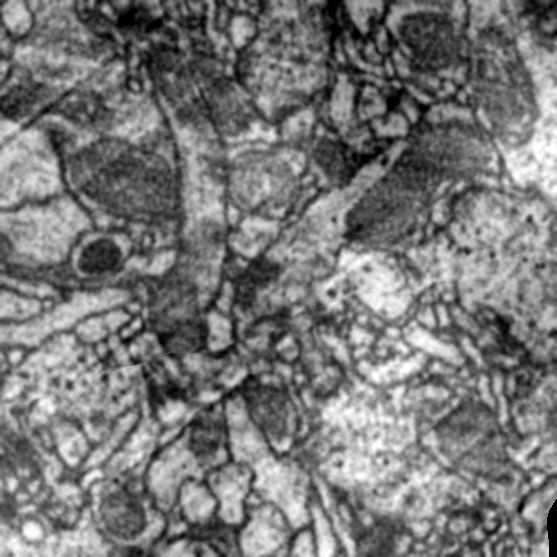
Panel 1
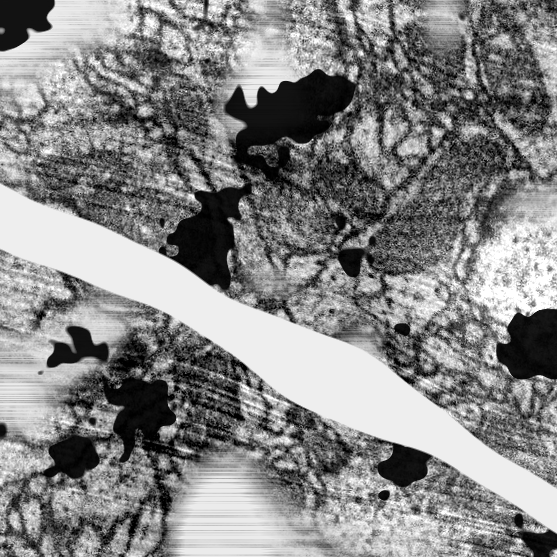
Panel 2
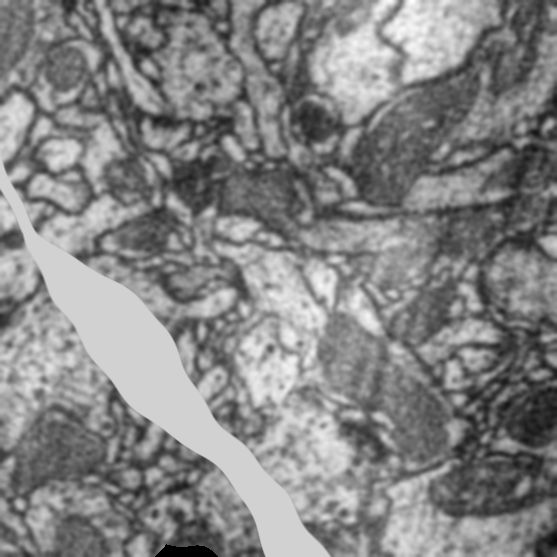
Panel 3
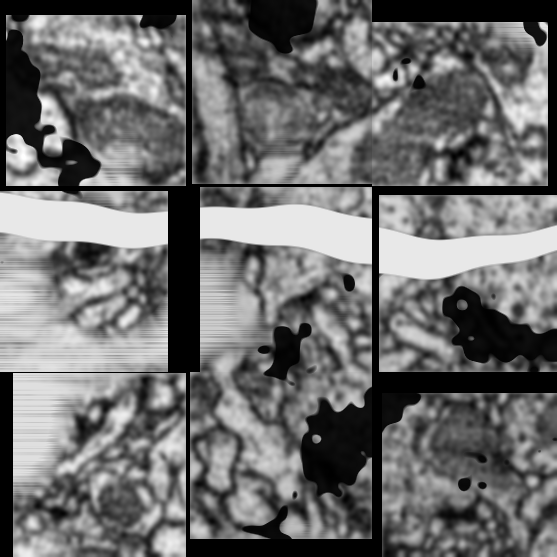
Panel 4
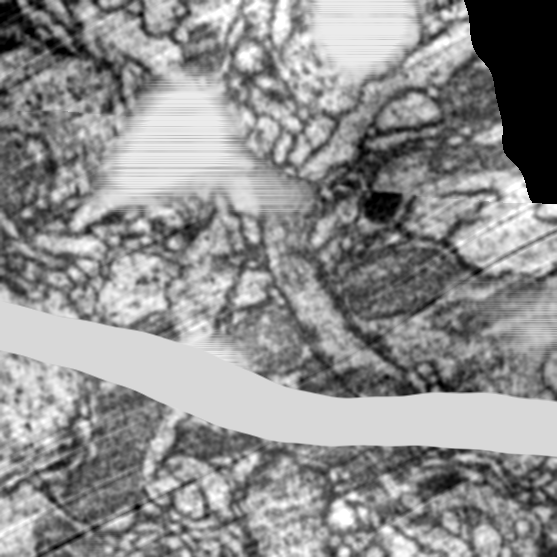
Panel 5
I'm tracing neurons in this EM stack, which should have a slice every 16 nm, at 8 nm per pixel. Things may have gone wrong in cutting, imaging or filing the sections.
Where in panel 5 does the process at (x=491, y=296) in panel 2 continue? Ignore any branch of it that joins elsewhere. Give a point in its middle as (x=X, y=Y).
(x=14, y=402)

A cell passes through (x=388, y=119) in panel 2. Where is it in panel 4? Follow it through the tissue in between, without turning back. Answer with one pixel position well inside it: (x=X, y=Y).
(x=372, y=59)

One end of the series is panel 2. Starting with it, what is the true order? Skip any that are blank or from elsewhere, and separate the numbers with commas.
2, 3, 4, 5, 1

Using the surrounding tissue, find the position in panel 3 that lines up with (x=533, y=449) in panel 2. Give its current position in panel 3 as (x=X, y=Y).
(x=61, y=470)

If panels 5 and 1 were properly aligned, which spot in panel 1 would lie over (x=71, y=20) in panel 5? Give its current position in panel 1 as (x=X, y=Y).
(x=314, y=515)

